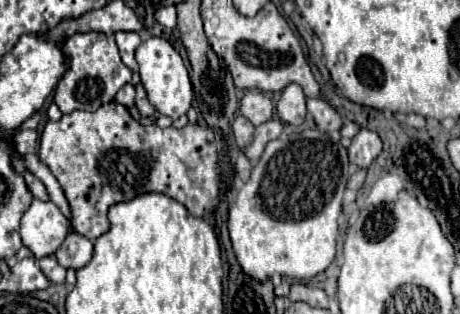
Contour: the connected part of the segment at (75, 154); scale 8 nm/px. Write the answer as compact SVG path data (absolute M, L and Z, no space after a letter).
M118 102L104 104L96 112L72 112L62 116L58 122L48 120L44 126L44 132L40 136L40 150L38 158L44 162L50 172L60 182L64 196L70 202L72 210L72 228L74 232L86 236L88 240L96 240L102 236L108 228L108 208L116 202L130 200L134 196L140 196L144 192L162 192L180 204L188 208L192 216L206 216L216 208L218 194L222 188L222 174L218 170L216 158L220 148L224 146L222 134L212 132L206 126L200 124L186 124L184 128L160 128L160 126L142 126L136 122L126 106Z

